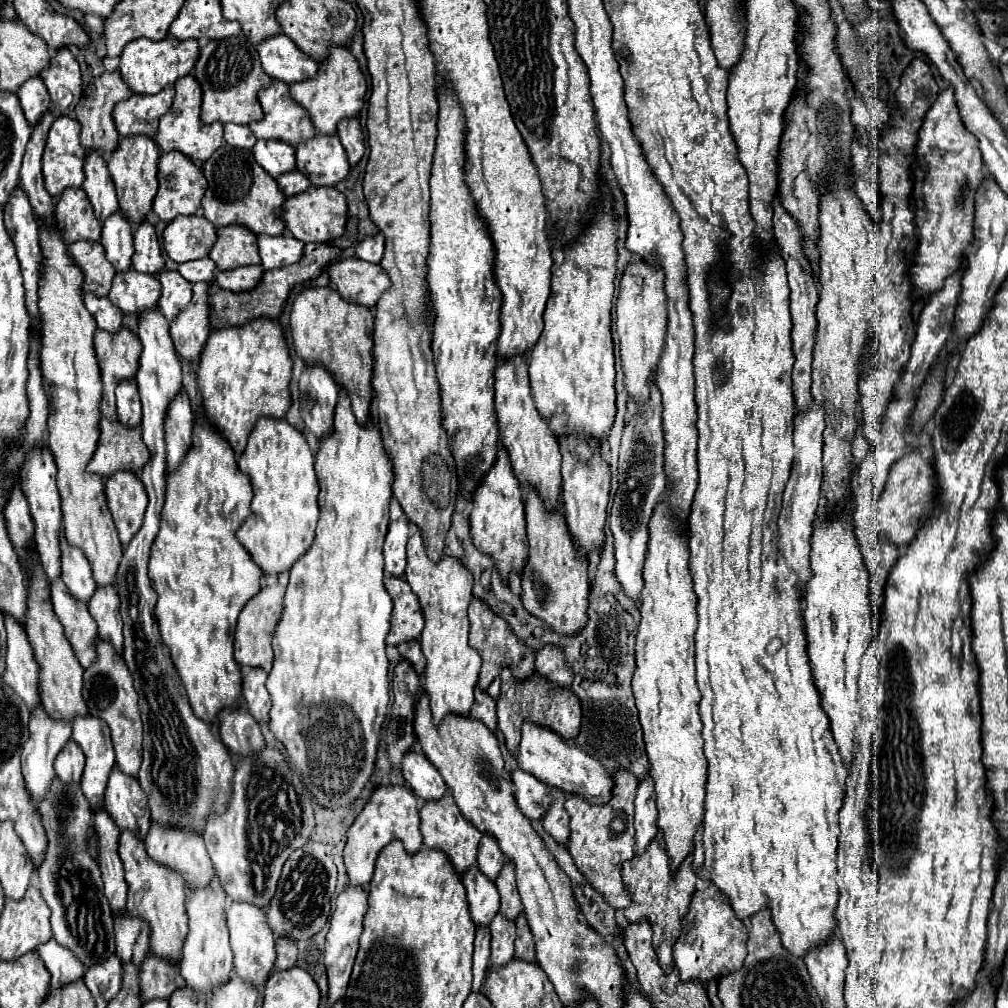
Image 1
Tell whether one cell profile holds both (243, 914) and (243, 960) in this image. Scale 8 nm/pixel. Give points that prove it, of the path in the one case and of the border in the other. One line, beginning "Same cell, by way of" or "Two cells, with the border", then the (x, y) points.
Same cell, by way of (243, 937)

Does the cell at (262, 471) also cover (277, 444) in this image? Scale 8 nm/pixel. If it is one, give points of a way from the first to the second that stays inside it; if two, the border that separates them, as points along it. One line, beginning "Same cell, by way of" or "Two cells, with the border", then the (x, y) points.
Same cell, by way of (262, 464)

